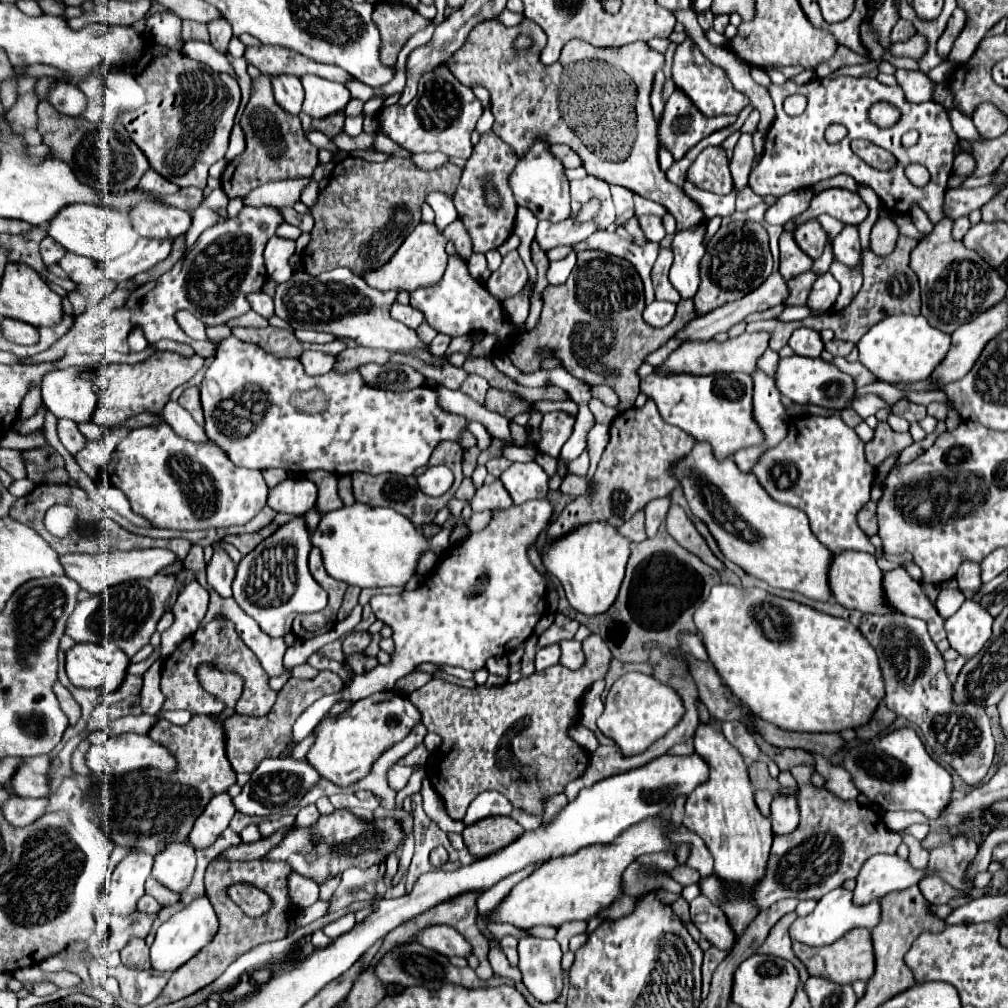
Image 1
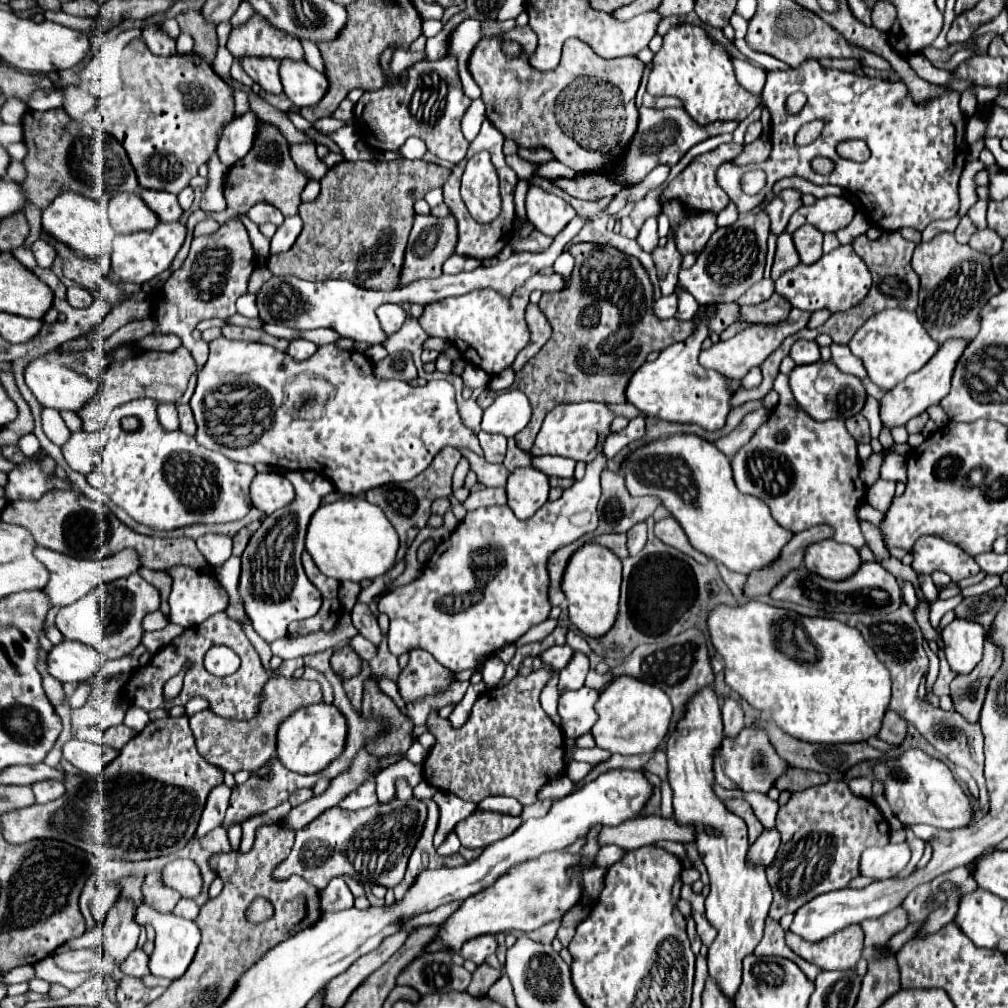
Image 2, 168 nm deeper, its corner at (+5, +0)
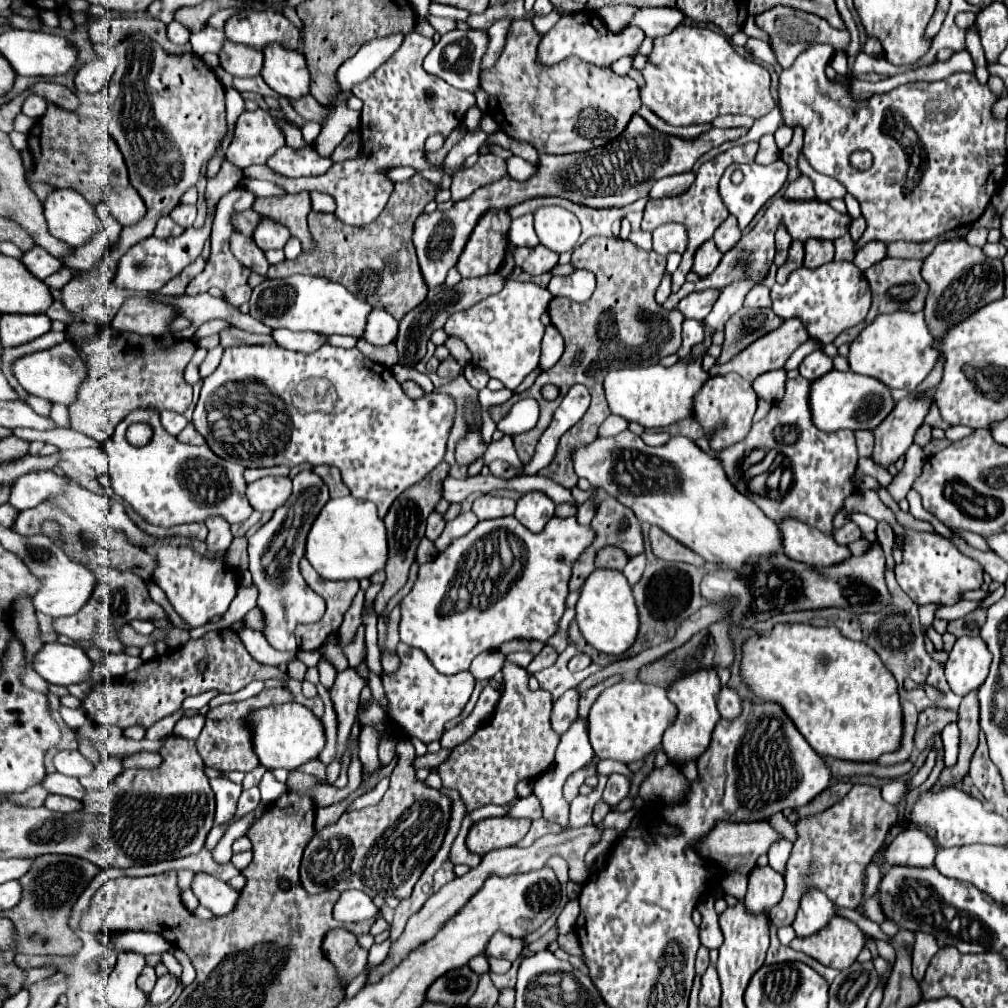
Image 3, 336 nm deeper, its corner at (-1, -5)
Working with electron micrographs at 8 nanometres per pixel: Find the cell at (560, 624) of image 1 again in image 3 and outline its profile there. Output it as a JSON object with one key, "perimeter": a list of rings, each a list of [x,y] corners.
{"perimeter":[[[543,645],[541,653],[529,663],[527,671],[529,671],[529,673],[537,673],[537,671],[541,671],[541,669],[553,665],[553,663],[557,661],[557,657],[559,657],[559,653],[555,651],[555,647],[551,647],[551,645]]]}

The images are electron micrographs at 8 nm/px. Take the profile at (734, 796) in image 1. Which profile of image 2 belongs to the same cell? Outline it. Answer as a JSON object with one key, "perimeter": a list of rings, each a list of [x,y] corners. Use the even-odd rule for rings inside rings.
{"perimeter":[[[705,686],[685,704],[685,714],[677,722],[675,730],[667,736],[663,752],[667,754],[667,778],[673,790],[673,816],[679,824],[697,826],[697,850],[711,878],[711,892],[705,900],[707,920],[717,928],[717,938],[709,946],[709,974],[717,982],[725,998],[733,1000],[741,984],[741,962],[745,956],[753,954],[755,946],[763,938],[765,918],[773,900],[771,886],[765,878],[765,870],[759,866],[745,866],[747,826],[743,818],[731,814],[723,802],[715,796],[713,784],[713,750],[721,746],[723,722],[721,708],[713,686]],[[705,826],[713,826],[721,836],[705,834]]]}

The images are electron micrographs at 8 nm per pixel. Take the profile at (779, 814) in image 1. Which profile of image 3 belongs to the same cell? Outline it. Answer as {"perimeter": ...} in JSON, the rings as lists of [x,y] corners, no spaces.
{"perimeter":[[[753,867],[753,871],[749,873],[749,887],[743,901],[751,913],[769,911],[781,901],[783,887],[783,875],[779,875],[779,871],[775,871],[773,867]]]}

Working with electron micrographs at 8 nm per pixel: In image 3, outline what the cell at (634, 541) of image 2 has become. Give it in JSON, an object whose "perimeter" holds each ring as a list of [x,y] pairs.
{"perimeter":[[[639,553],[639,555],[635,555],[635,559],[629,559],[629,563],[625,565],[623,573],[625,573],[627,581],[629,581],[631,585],[635,585],[635,583],[639,581],[643,569],[645,569],[645,553]]]}

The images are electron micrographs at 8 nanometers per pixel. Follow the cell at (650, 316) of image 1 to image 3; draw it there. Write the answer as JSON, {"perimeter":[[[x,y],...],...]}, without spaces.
{"perimeter":[[[711,289],[703,291],[703,293],[691,293],[679,301],[677,311],[681,311],[685,319],[703,321],[707,317],[707,313],[711,311],[717,297],[719,297],[719,291],[711,291]]]}

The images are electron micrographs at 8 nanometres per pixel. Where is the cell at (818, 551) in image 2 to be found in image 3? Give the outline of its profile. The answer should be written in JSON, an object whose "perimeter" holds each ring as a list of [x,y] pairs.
{"perimeter":[[[787,519],[781,523],[783,553],[799,563],[813,563],[821,567],[831,567],[851,557],[849,547],[835,543],[827,533],[807,527],[801,521]]]}

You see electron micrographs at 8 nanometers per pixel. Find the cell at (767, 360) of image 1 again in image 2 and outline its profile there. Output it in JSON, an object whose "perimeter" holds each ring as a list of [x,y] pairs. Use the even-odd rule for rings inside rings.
{"perimeter":[[[787,374],[777,376],[773,390],[779,394],[779,404],[753,438],[731,458],[737,488],[763,500],[775,522],[793,534],[817,524],[829,524],[835,530],[835,542],[861,548],[865,540],[855,510],[865,498],[865,484],[859,478],[857,442],[847,434],[845,422],[815,422],[809,418],[793,400]],[[749,458],[753,458],[753,466],[749,466]],[[781,462],[785,462],[785,468],[789,466],[789,472],[781,468]]]}

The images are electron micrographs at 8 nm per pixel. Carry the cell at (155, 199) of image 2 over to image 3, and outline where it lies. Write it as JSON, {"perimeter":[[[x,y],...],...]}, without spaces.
{"perimeter":[[[163,215],[163,219],[159,219],[153,235],[155,237],[171,237],[171,235],[179,235],[179,233],[181,233],[181,227],[169,215]]]}

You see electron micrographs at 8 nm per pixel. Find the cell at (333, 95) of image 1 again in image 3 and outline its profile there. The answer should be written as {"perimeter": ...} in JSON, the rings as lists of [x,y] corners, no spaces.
{"perimeter":[[[271,43],[265,47],[263,55],[265,65],[261,77],[273,91],[293,101],[311,93],[311,75],[301,51],[291,51]]]}

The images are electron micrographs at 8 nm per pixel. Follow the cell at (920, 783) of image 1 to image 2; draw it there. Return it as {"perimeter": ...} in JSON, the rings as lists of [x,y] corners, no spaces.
{"perimeter":[[[907,750],[897,760],[887,758],[877,762],[873,776],[883,780],[889,806],[905,826],[929,824],[935,828],[963,828],[975,818],[971,796],[963,792],[951,770],[941,760],[931,758],[921,750]]]}

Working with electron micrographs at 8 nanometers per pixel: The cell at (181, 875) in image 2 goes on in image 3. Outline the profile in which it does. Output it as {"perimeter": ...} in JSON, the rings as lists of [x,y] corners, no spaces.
{"perimeter":[[[195,873],[191,889],[195,893],[195,897],[199,899],[199,903],[207,909],[213,911],[213,915],[227,915],[233,911],[239,891],[231,889],[225,881],[219,881],[215,877],[211,877],[209,873]]]}

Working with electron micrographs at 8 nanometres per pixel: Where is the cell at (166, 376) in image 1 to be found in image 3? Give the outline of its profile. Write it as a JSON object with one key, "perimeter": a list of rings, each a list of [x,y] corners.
{"perimeter":[[[103,327],[87,343],[77,345],[79,355],[87,363],[87,379],[79,389],[79,397],[69,405],[71,427],[97,443],[105,443],[115,425],[137,407],[153,407],[157,411],[177,411],[185,413],[191,405],[193,387],[185,381],[185,367],[191,361],[197,345],[191,341],[181,341],[171,349],[159,349],[155,337],[143,337],[137,333],[111,335]]]}

